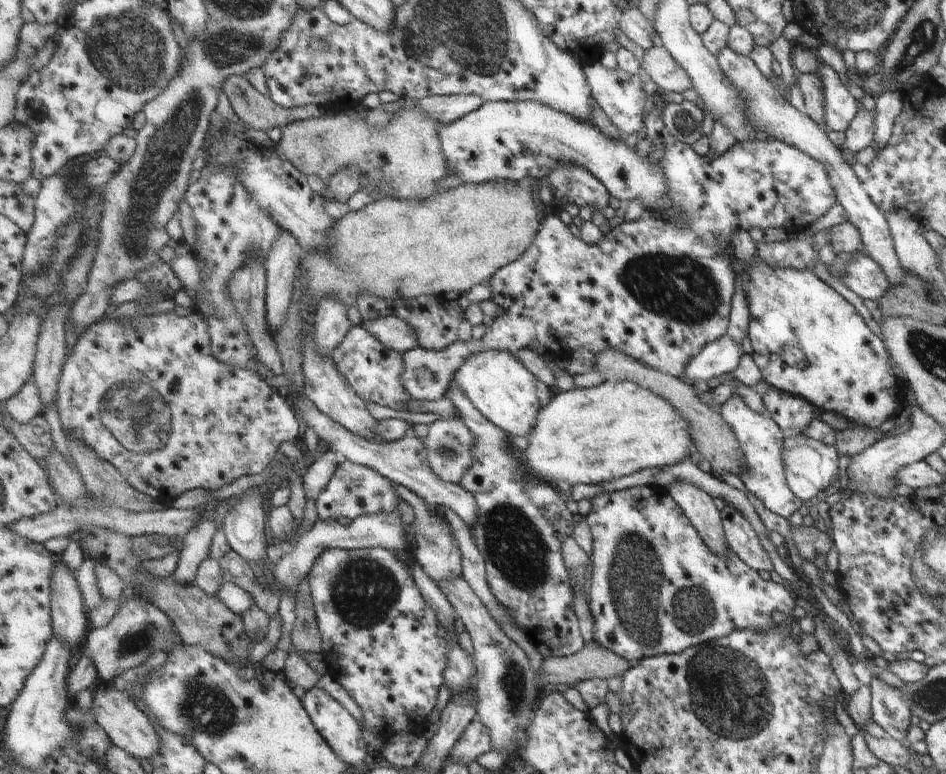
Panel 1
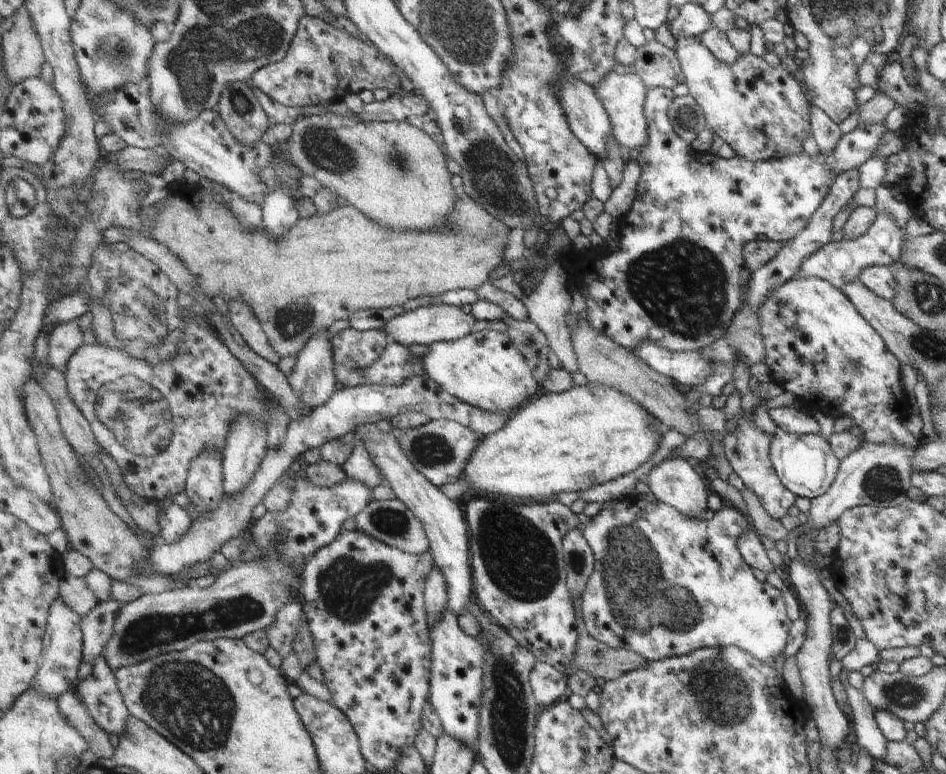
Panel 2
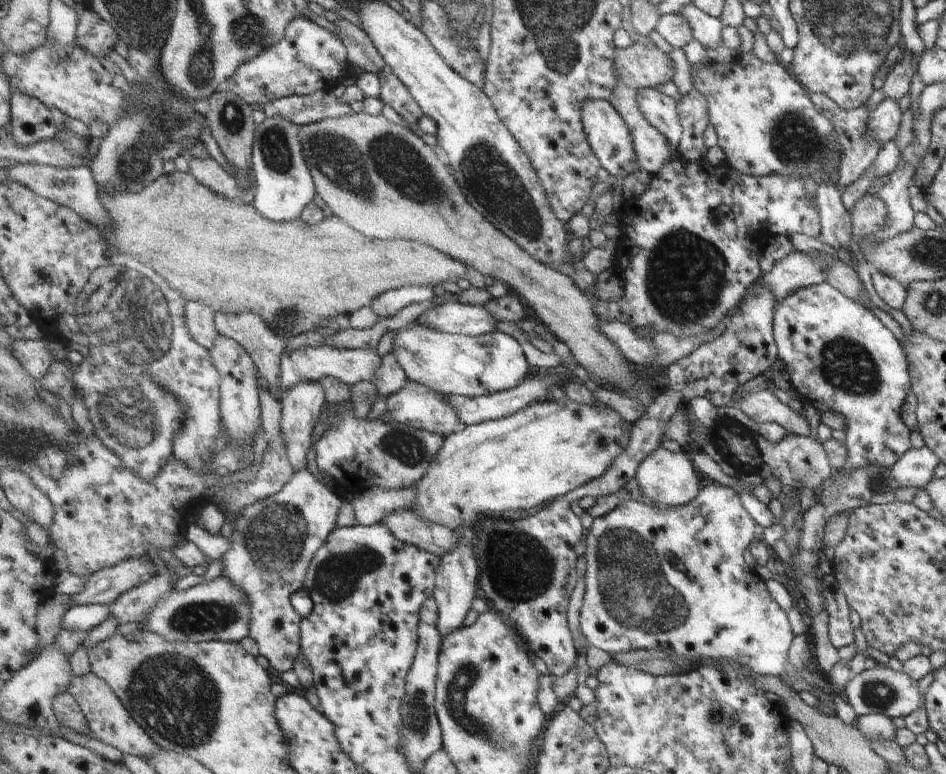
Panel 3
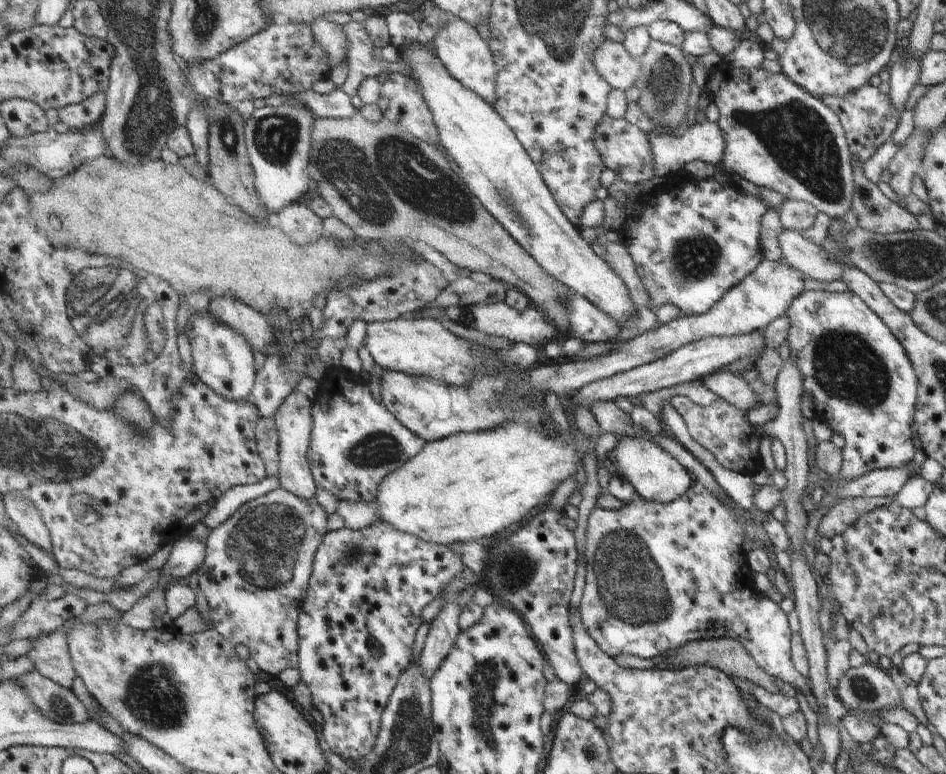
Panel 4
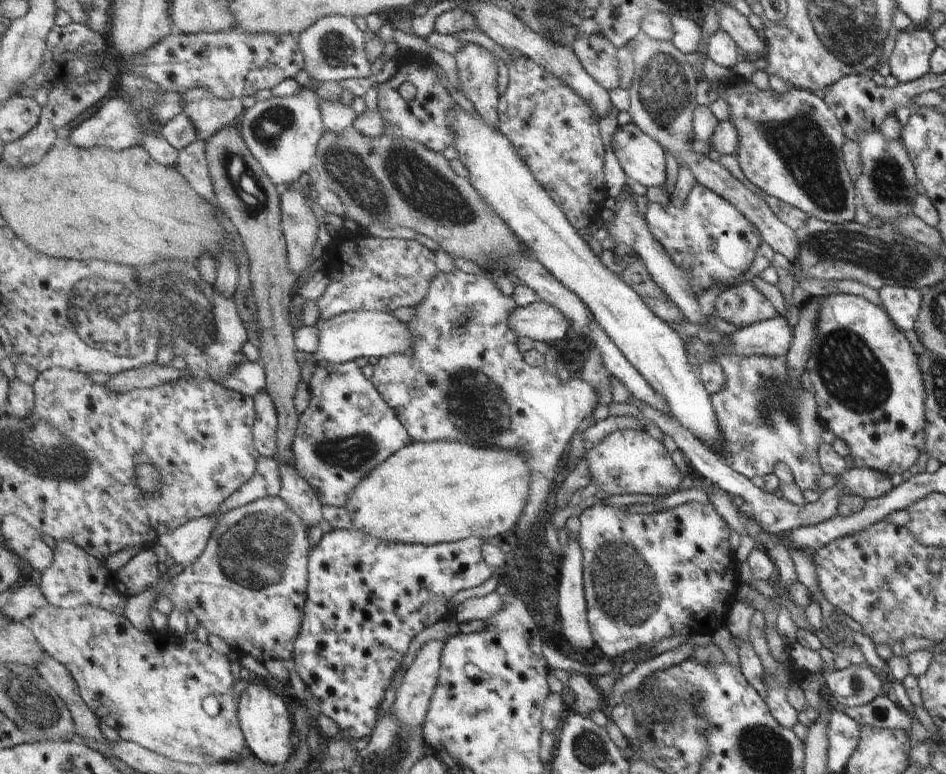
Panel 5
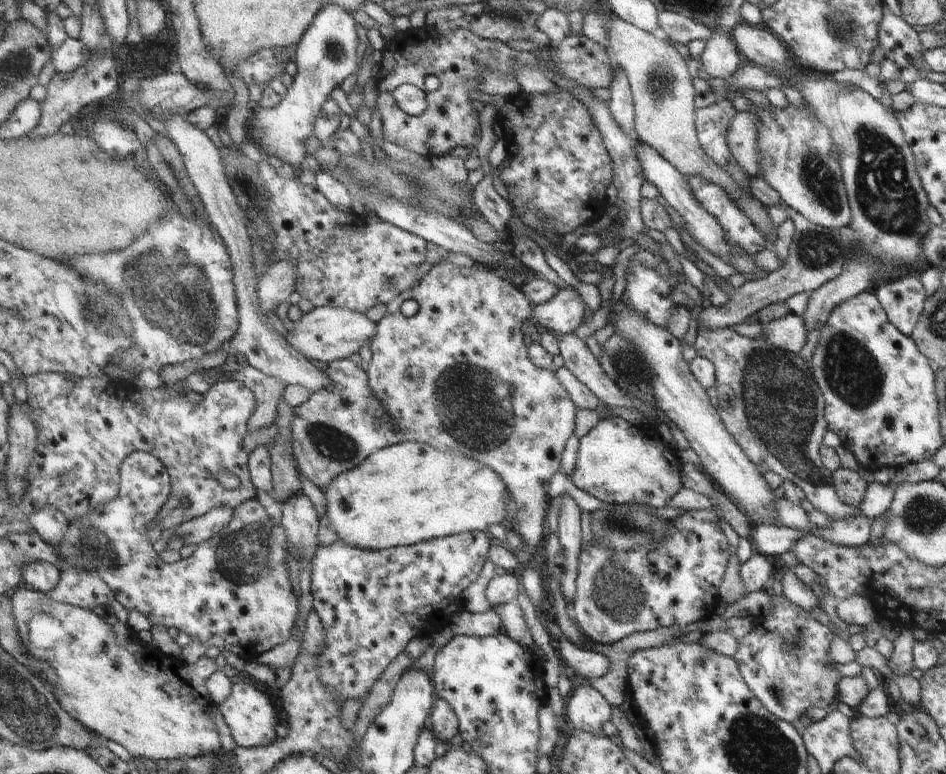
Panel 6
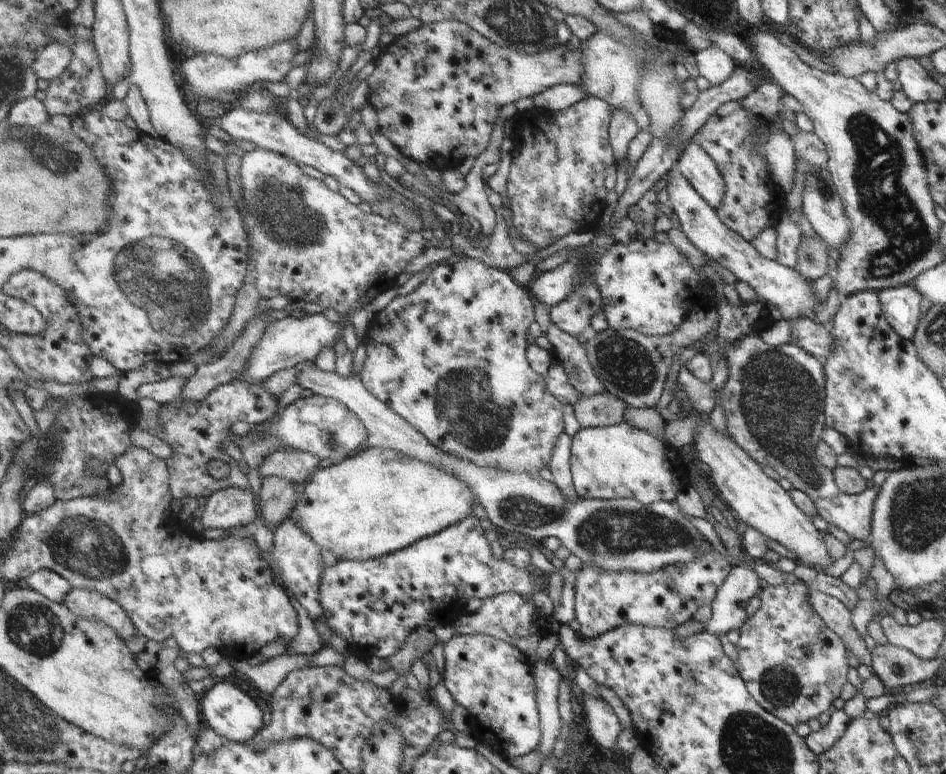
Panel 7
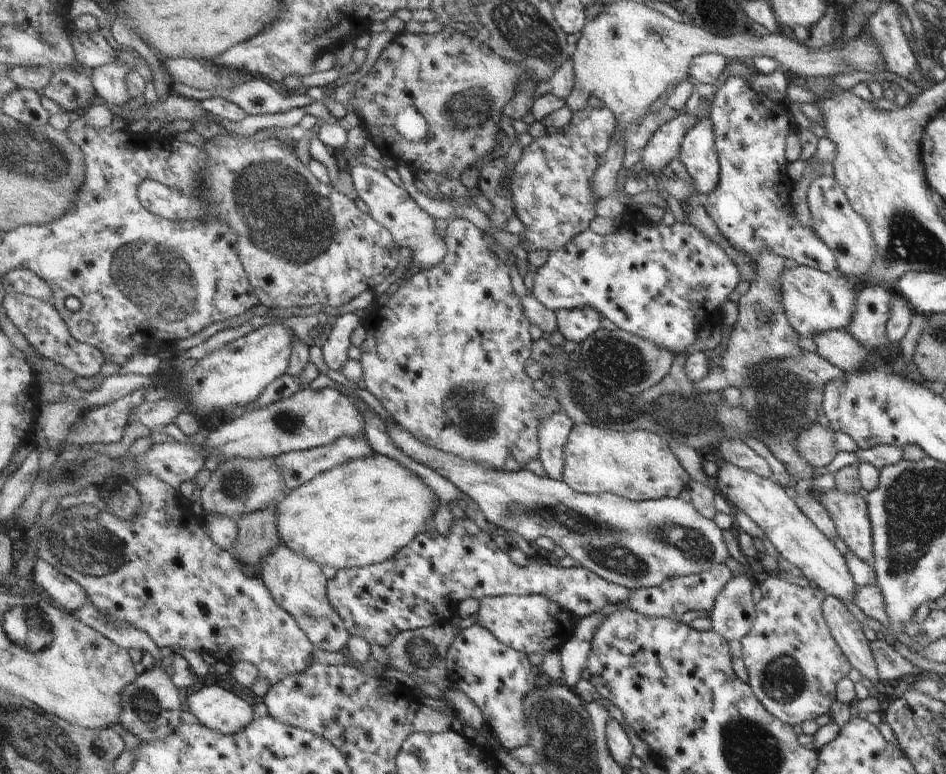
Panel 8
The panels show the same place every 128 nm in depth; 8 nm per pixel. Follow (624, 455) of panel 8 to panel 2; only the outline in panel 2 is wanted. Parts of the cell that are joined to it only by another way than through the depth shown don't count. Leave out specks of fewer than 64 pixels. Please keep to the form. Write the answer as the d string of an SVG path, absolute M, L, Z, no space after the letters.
M683 458L663 461L652 470L645 483L657 500L673 506L689 518L698 519L699 514L707 510L705 484Z

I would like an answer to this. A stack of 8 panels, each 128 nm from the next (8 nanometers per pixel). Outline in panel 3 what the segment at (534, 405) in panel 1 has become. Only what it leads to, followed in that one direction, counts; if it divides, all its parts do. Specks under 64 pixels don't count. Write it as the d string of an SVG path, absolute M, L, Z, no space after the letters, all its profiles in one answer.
M423 324L395 334L392 352L408 379L427 385L442 394L479 398L517 388L534 372L521 344L512 336L495 330L481 336L443 334Z

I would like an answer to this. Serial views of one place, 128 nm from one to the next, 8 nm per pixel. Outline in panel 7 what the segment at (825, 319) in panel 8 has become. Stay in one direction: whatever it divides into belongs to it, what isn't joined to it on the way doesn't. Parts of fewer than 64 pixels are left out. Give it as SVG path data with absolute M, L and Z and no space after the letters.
M672 169L666 176L666 192L670 197L670 205L678 216L682 230L687 239L699 252L715 260L717 264L724 266L733 273L736 281L741 280L761 298L761 302L767 302L775 306L784 320L795 320L795 318L812 318L815 308L821 305L811 292L810 282L803 280L799 272L784 267L774 261L763 258L752 246L741 238L736 231L729 230L720 221L719 215L697 194L695 187L685 178L685 175L678 169Z

